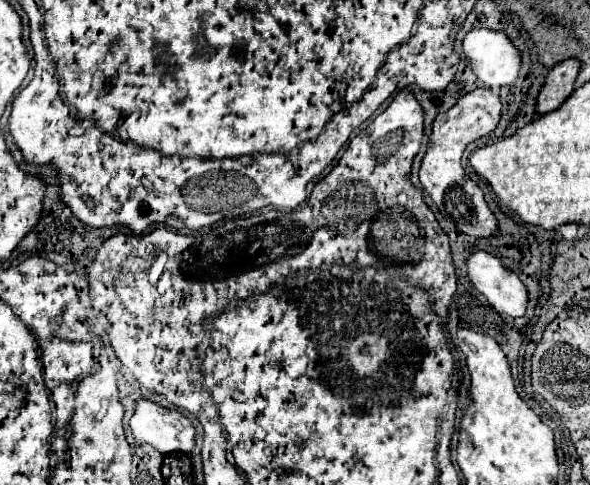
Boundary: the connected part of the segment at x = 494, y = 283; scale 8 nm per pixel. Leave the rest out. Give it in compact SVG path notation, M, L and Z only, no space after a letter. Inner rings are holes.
M472 251L466 259L468 279L488 299L488 303L504 315L522 317L528 303L528 293L520 277L506 269L500 257L486 251Z

